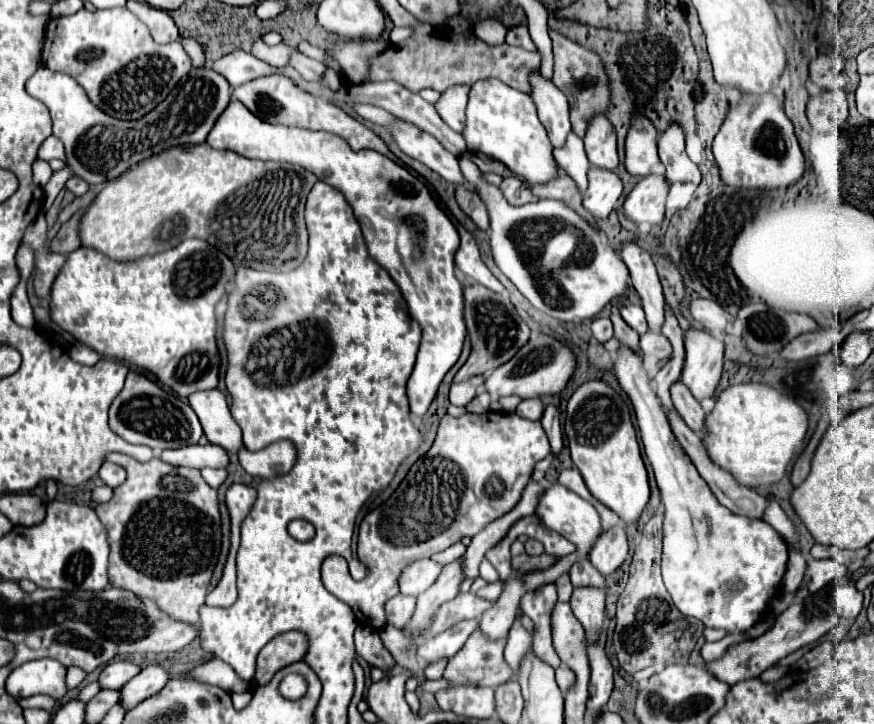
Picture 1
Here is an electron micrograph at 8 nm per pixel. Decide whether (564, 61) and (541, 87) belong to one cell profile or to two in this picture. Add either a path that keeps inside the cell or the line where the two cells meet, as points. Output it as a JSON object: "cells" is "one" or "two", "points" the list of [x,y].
{"cells":"two","points":[[551,80],[565,94],[570,104],[572,131]]}

